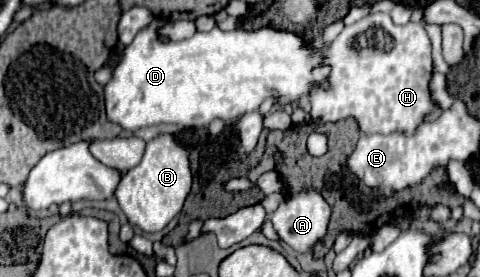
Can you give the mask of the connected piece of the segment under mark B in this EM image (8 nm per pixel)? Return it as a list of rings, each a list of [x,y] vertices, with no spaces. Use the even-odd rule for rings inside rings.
[[[164,134],[156,140],[150,140],[142,162],[122,176],[122,182],[116,190],[116,200],[132,226],[138,226],[144,232],[158,232],[180,214],[190,186],[192,172],[188,151],[173,136]]]

